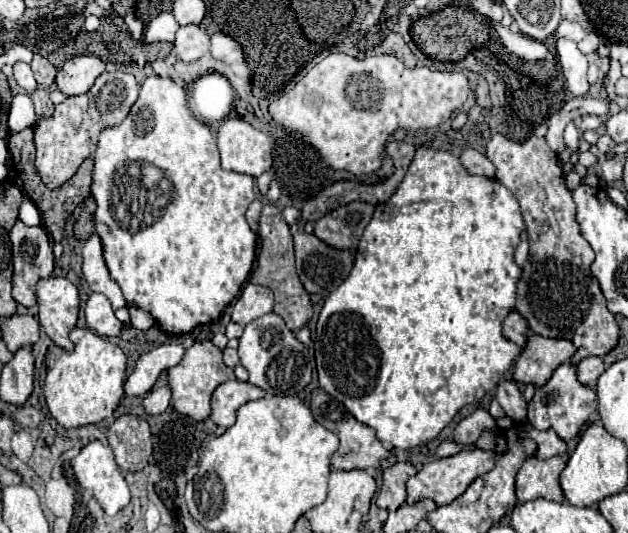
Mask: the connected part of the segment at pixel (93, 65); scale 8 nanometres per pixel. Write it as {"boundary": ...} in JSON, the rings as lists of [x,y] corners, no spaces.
{"boundary":[[[80,55],[72,57],[62,65],[62,69],[56,75],[56,85],[66,97],[84,95],[94,85],[96,77],[104,73],[106,63],[98,61],[94,55]]]}

